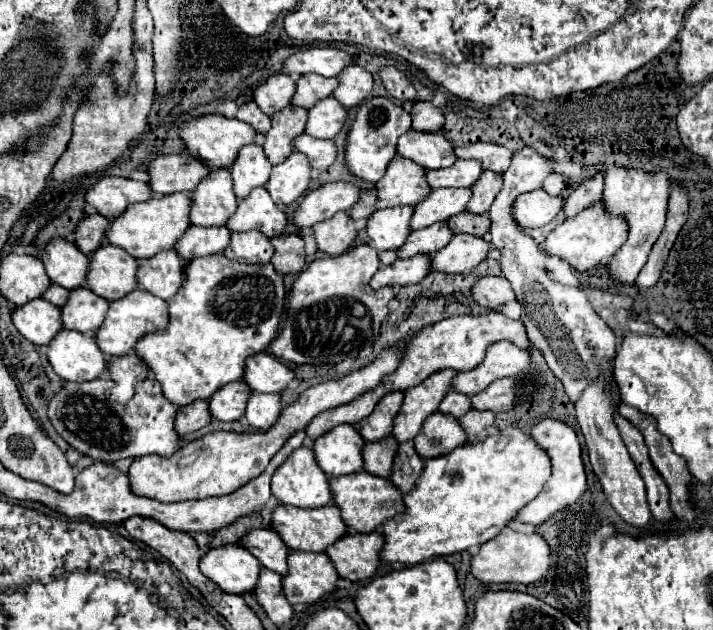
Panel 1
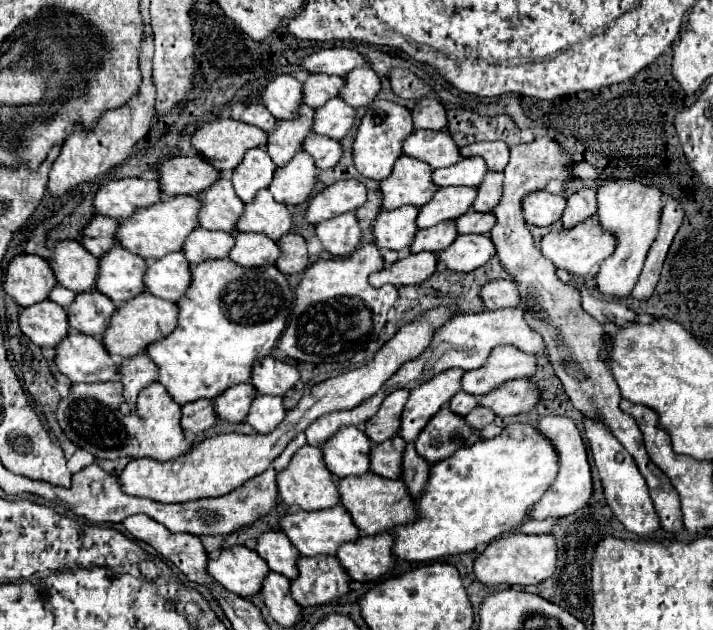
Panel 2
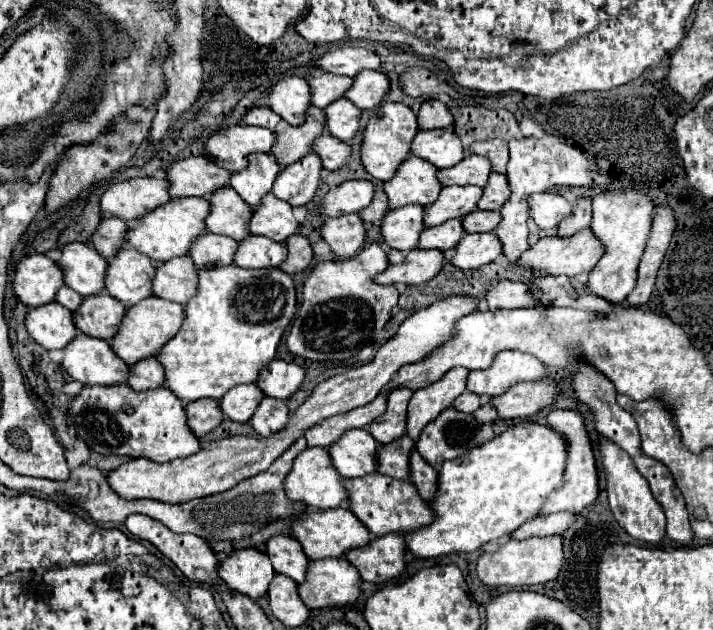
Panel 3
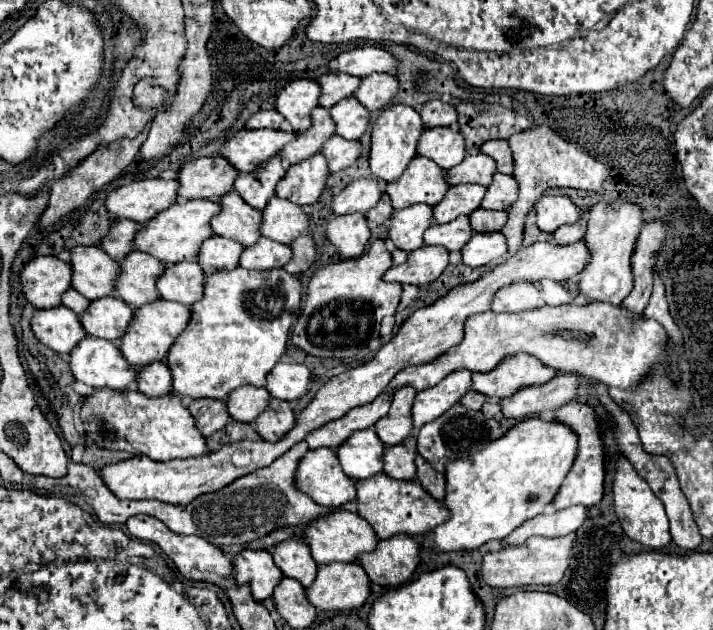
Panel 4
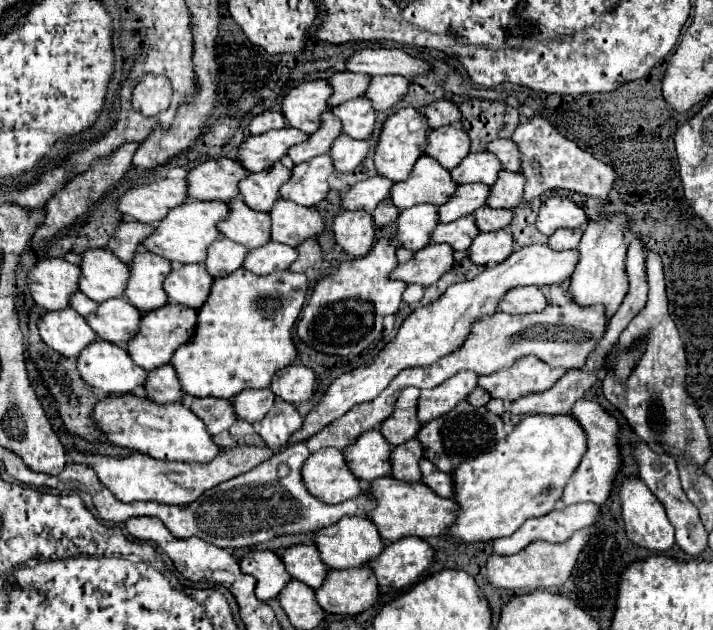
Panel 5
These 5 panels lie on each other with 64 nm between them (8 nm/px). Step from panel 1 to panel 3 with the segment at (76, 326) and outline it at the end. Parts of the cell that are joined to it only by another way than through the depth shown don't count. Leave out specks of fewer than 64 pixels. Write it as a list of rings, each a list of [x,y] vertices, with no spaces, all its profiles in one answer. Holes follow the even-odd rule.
[[[100,292],[96,296],[82,298],[80,308],[72,312],[72,320],[82,334],[110,340],[110,336],[114,336],[114,332],[118,330],[116,326],[120,326],[124,312],[124,304],[114,300],[110,294]]]

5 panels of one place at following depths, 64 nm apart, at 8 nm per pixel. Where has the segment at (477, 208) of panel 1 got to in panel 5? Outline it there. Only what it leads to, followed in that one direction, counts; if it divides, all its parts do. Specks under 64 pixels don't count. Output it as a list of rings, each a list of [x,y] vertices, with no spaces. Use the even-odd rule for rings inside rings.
[[[500,170],[496,184],[490,188],[486,204],[490,208],[514,210],[522,202],[522,190],[524,190],[524,176],[520,172]]]

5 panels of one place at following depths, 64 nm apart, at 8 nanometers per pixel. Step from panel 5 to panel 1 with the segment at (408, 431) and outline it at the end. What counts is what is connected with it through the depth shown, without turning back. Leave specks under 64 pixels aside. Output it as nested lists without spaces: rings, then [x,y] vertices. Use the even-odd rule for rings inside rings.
[[[388,392],[380,400],[380,404],[376,404],[374,412],[362,420],[362,424],[358,426],[358,432],[364,436],[366,442],[378,442],[378,440],[390,436],[392,420],[400,410],[402,400],[404,400],[402,392]]]

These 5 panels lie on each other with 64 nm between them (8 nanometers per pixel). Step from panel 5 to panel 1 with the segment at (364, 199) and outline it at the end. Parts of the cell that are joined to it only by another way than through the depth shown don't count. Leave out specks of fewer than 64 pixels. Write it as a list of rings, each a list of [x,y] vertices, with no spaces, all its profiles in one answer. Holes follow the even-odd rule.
[[[332,182],[322,184],[316,190],[306,192],[302,202],[298,204],[292,222],[298,228],[314,226],[322,220],[328,220],[336,212],[348,212],[352,204],[360,198],[360,188],[352,182]]]

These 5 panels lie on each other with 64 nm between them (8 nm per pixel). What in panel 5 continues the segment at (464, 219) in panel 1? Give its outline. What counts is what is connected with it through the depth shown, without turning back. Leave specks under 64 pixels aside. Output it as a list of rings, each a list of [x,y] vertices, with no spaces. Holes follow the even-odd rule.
[[[482,206],[474,212],[476,226],[480,232],[492,232],[492,230],[504,230],[514,218],[512,210],[494,210],[488,206]]]

